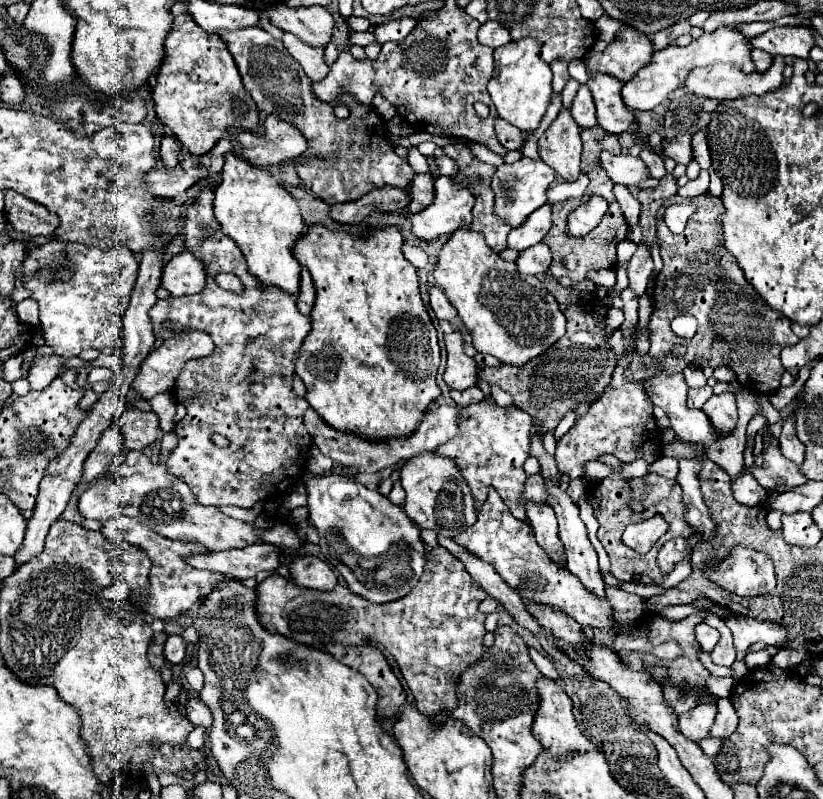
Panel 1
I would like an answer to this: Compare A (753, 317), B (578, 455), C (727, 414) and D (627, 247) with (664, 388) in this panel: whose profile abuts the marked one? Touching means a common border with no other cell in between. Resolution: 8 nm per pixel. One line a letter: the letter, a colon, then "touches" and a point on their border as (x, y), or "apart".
A: touches (663, 373)
B: touches (646, 393)
C: touches (713, 424)
D: apart

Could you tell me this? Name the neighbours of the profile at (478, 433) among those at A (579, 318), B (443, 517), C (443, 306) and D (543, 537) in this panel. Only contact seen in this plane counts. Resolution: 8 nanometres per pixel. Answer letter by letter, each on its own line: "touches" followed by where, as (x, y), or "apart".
A: touches (524, 411)
B: touches (461, 474)
C: apart
D: touches (525, 513)

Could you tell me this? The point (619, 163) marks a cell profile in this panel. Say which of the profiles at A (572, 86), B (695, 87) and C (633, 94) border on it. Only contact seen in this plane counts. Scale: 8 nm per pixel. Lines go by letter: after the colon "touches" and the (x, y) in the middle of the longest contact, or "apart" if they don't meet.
A: apart
B: apart
C: apart

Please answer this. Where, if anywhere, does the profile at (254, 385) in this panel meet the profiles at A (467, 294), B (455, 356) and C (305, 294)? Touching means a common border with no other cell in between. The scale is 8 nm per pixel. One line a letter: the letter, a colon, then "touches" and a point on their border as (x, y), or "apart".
A: apart
B: apart
C: touches (299, 310)

